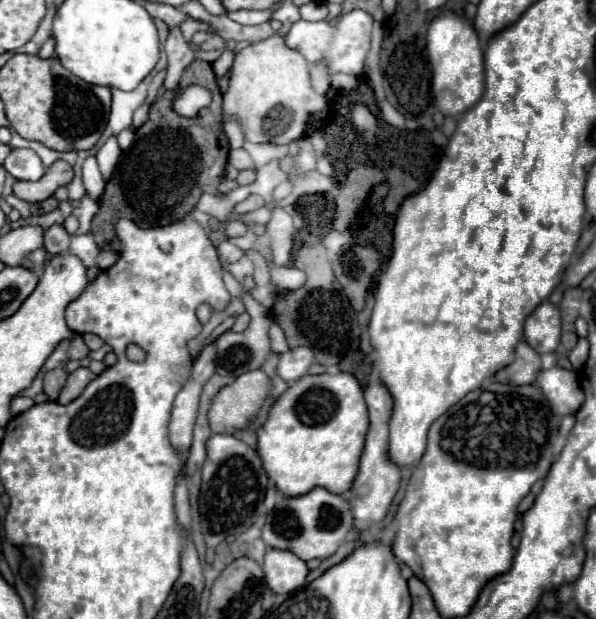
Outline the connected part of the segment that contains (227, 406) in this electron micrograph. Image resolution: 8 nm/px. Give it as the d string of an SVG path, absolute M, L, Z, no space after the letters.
M260 368L248 370L246 374L240 374L232 384L220 388L220 392L212 398L212 404L210 404L210 410L208 410L210 430L214 434L234 434L234 432L246 428L248 422L256 416L256 412L264 404L268 392L270 392L268 376Z

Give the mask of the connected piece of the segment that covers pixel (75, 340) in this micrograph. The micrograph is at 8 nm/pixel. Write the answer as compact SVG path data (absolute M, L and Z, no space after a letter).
M74 334L72 338L70 338L70 348L68 348L68 360L82 360L84 356L88 356L88 346L84 344L84 340L82 340L82 336L78 336L78 334Z

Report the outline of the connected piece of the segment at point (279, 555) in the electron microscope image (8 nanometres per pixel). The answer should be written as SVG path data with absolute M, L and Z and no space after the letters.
M266 550L264 582L274 594L292 594L304 586L308 568L306 562L294 558L288 550Z

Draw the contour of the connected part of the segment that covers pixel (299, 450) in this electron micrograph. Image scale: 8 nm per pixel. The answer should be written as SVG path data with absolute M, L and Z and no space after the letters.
M338 372L338 374L318 374L318 376L302 376L298 382L294 382L280 398L276 398L276 402L272 404L270 412L268 412L268 420L256 430L256 440L258 440L258 456L262 458L262 468L264 472L274 480L276 490L284 496L302 496L306 492L310 492L312 488L326 488L332 494L344 494L346 490L350 490L350 482L354 482L354 470L358 470L358 454L362 454L362 438L366 436L366 402L364 402L364 394L362 388L358 384L358 380L348 374L348 372Z

